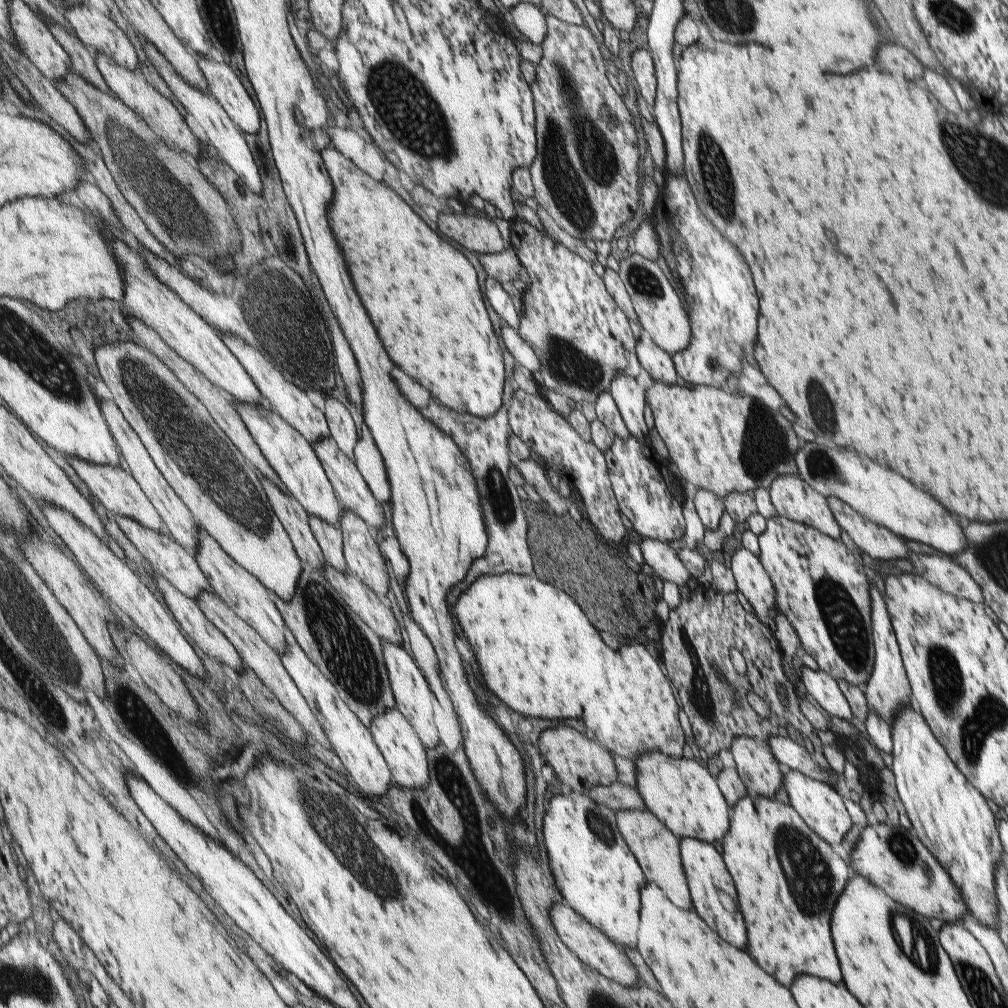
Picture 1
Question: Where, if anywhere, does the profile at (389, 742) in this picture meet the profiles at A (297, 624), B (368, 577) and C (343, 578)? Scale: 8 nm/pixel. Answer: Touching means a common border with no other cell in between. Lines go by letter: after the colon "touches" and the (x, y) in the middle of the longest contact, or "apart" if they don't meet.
A: touches (382, 714)
B: apart
C: apart

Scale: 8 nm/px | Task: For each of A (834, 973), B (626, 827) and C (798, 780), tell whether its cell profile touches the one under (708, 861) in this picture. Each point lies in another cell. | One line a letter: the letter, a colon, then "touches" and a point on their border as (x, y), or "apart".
A: touches (726, 868)
B: touches (689, 891)
C: apart

